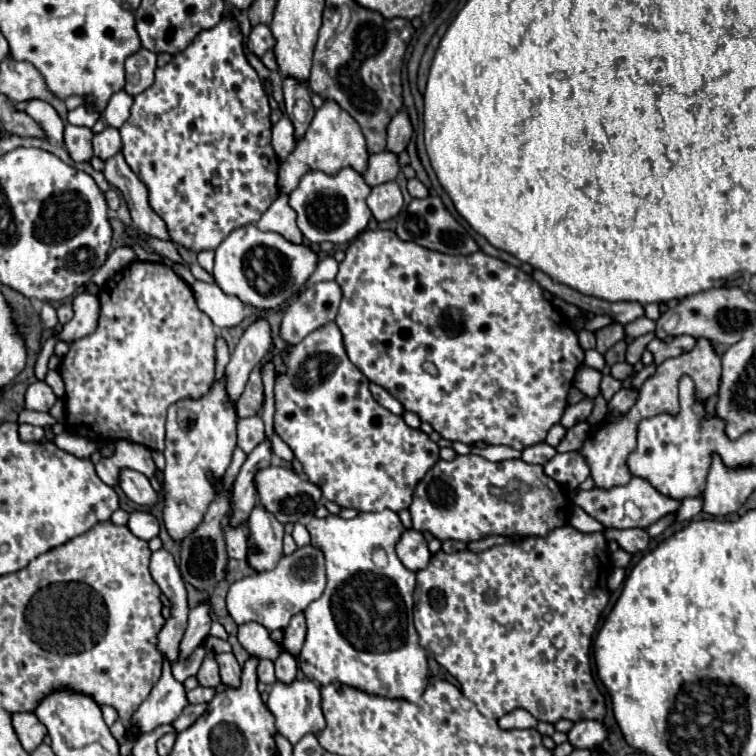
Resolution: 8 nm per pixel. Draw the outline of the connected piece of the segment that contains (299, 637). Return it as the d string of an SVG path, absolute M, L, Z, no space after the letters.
M304 613L294 615L288 623L288 651L292 651L292 655L298 655L302 649L306 637L306 617Z

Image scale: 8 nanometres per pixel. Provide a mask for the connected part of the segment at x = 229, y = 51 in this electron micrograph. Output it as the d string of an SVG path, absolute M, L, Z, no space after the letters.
M226 15L226 17L222 17L222 21L216 27L202 31L192 41L192 45L188 45L182 53L176 53L168 65L164 65L156 71L156 81L152 83L152 87L148 87L146 91L142 91L140 95L134 97L132 113L130 113L128 121L120 127L120 137L122 137L124 159L130 165L130 169L142 179L142 183L148 187L150 205L166 221L172 241L176 245L182 245L196 253L202 249L216 249L236 227L244 227L248 223L258 223L260 215L272 205L272 199L278 197L278 187L276 187L278 157L270 145L270 105L268 105L268 97L262 89L262 83L260 83L256 71L246 61L240 23L236 21L234 15Z

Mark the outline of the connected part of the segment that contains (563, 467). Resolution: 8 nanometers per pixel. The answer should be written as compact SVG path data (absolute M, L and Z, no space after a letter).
M578 451L558 453L544 465L544 473L566 489L576 489L588 477L588 465L580 459Z

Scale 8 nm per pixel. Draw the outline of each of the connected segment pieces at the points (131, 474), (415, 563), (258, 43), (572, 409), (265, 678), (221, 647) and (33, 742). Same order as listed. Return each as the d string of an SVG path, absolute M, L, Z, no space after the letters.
M134 469L120 471L120 487L126 493L126 497L138 505L154 505L156 503L158 495L152 489L148 477Z
M406 529L398 543L396 543L396 553L400 561L410 569L410 571L420 571L428 565L430 561L430 551L424 535L416 529Z
M256 25L252 27L250 35L248 35L248 43L246 43L248 51L252 51L256 57L262 57L268 49L274 47L274 39L270 33L268 25Z
M584 397L580 403L566 407L560 423L562 423L566 429L570 429L570 427L574 427L576 423L586 421L586 419L590 417L590 413L592 413L592 407L594 407L594 401L592 401L590 397Z
M260 659L260 663L258 663L258 679L262 683L266 683L266 685L272 685L272 683L278 681L276 675L274 675L274 663L270 659Z
M208 635L208 637L206 637L204 647L206 647L206 651L208 651L208 653L230 653L230 651L232 651L232 647L230 647L230 643L228 641L218 639L218 637L212 637L212 635Z
M14 713L12 715L12 725L18 733L18 739L20 739L22 747L28 753L32 753L48 733L46 725L40 723L40 719L34 713Z

